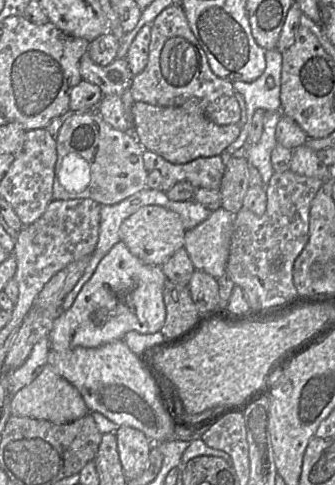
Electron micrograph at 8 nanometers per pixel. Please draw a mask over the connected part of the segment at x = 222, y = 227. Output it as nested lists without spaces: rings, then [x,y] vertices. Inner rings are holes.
[[[222,206],[212,211],[210,216],[191,230],[185,231],[184,248],[195,270],[201,270],[214,278],[226,274],[226,264],[229,256],[229,247],[232,234],[234,214]]]

